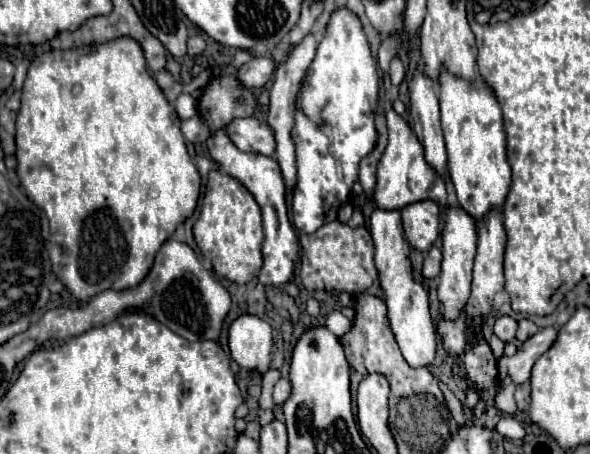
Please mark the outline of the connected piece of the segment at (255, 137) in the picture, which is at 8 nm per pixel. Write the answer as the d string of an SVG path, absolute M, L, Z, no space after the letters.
M234 118L226 126L228 138L240 148L242 152L258 152L264 156L272 156L276 150L274 132L266 122L256 118Z

